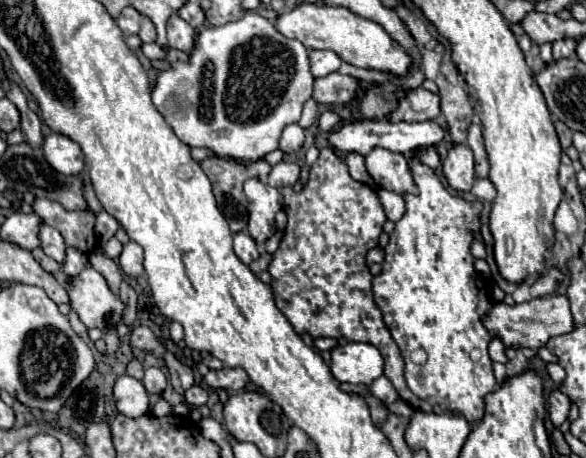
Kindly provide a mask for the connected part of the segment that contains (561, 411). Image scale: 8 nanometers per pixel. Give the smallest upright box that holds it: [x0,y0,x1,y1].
[548,388,570,428]

